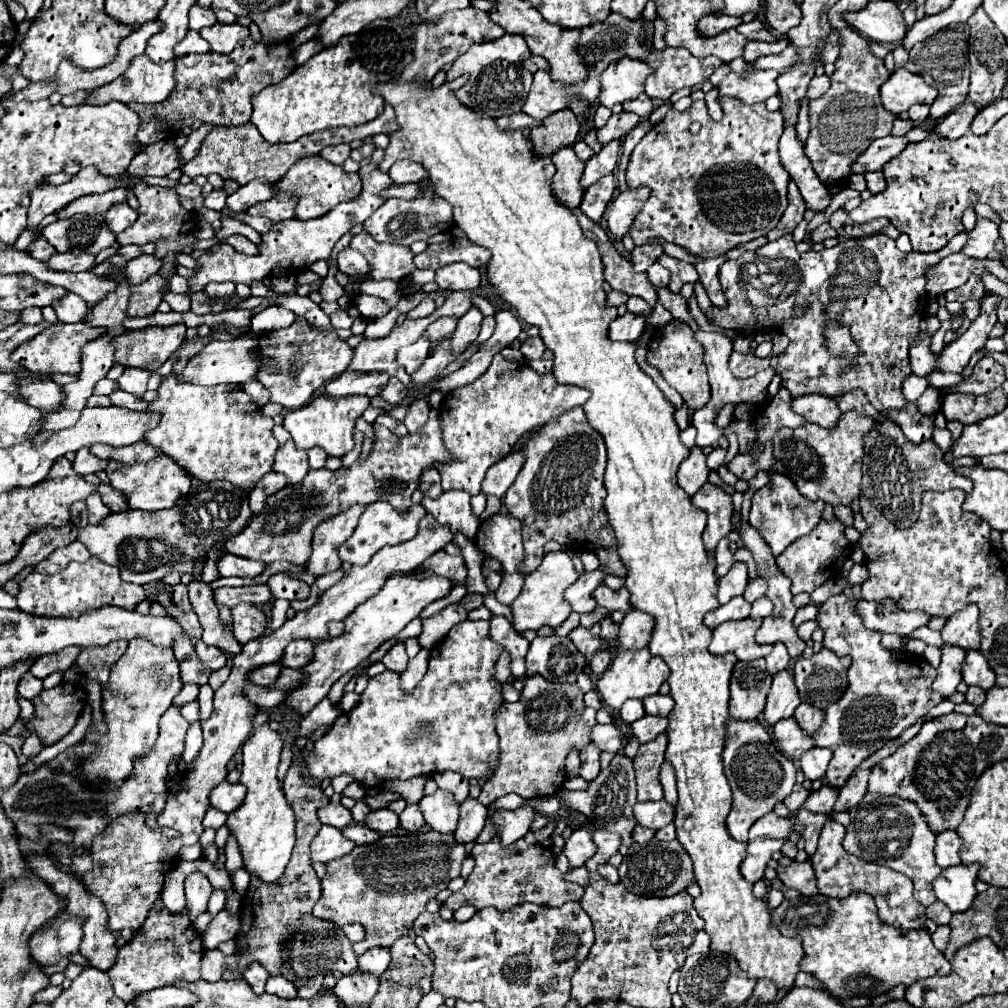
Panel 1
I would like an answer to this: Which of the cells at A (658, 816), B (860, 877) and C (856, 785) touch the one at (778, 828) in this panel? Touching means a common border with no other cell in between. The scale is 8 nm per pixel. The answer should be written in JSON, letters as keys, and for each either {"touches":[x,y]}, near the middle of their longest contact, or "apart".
{"A":"apart","B":"apart","C":"apart"}

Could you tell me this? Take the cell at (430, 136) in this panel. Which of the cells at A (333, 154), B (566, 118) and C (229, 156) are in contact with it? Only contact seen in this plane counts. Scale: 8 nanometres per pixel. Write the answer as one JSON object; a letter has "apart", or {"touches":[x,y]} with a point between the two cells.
{"A":"apart","B":{"touches":[533,150]},"C":{"touches":[394,114]}}

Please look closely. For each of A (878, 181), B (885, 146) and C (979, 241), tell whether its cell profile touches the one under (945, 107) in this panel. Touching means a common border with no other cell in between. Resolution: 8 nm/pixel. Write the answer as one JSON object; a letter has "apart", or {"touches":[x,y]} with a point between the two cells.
{"A":"apart","B":"apart","C":"apart"}

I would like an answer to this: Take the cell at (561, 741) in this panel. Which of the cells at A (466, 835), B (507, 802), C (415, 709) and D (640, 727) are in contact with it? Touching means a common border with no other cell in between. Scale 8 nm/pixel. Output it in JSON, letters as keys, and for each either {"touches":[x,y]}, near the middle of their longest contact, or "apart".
{"A":{"touches":[480,803]},"B":{"touches":[508,793]},"C":{"touches":[498,740]},"D":"apart"}

